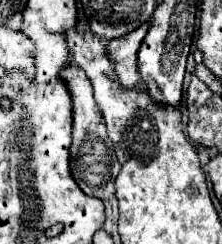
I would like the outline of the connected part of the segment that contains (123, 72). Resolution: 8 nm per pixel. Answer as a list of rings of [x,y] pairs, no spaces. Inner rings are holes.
[[[147,24],[139,26],[131,36],[121,36],[119,40],[111,40],[107,44],[107,52],[111,56],[111,62],[115,64],[115,76],[123,88],[133,88],[139,82],[137,72],[137,52],[139,46],[147,34]]]

